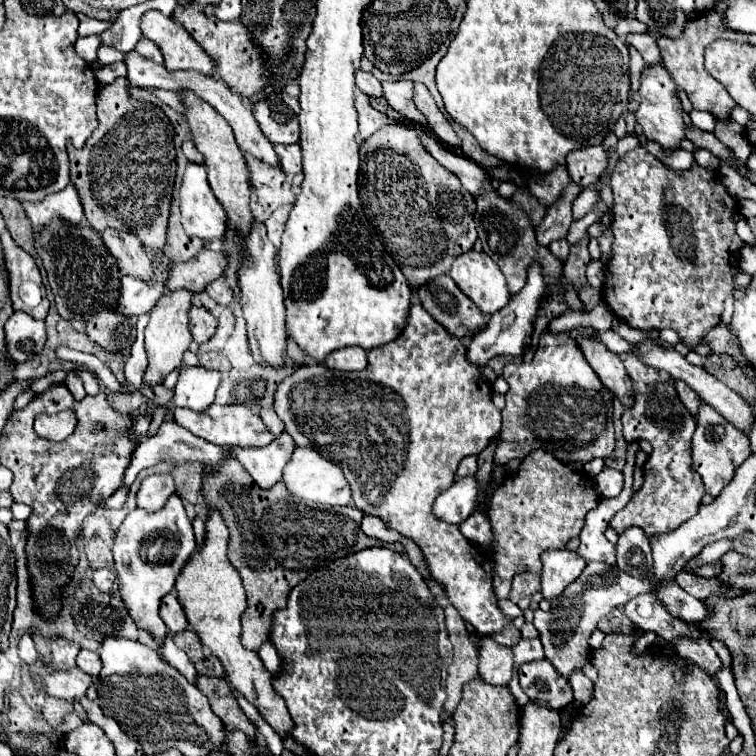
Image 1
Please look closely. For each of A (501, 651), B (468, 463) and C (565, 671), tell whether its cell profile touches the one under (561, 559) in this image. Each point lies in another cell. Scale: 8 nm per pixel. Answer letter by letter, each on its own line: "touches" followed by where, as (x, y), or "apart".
A: apart
B: apart
C: touches (570, 583)

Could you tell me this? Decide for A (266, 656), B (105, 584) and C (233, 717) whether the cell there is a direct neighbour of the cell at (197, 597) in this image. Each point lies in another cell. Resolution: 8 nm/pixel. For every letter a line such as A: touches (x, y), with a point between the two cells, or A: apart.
A: touches (263, 663)
B: apart
C: touches (227, 681)

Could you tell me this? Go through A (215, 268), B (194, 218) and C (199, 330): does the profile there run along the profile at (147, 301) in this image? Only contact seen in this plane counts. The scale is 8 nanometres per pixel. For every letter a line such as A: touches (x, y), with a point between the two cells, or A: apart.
A: touches (165, 279)
B: apart
C: apart

